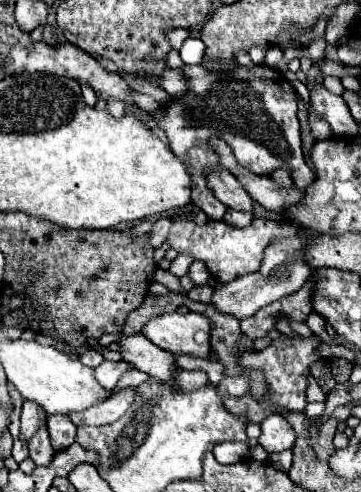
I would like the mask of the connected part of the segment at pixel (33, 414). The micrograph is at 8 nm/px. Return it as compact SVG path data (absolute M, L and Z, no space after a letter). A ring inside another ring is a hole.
M25 400L23 410L21 410L21 434L19 434L19 440L23 440L23 442L31 440L33 434L39 430L41 420L43 420L43 416L39 412L39 406L35 402Z

